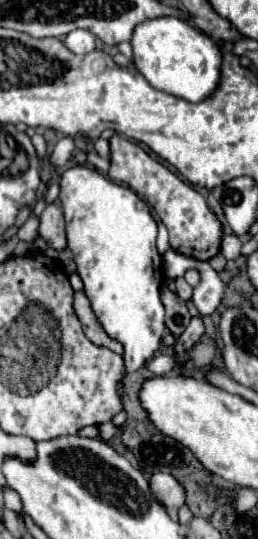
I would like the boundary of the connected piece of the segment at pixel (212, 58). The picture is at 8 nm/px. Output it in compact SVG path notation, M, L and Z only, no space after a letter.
M159 16L137 24L131 46L135 68L157 90L175 94L187 102L201 102L207 94L211 94L211 90L215 90L215 82L219 82L221 52L217 44L207 34L195 30L195 26L177 16Z

